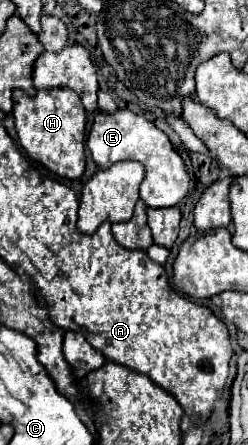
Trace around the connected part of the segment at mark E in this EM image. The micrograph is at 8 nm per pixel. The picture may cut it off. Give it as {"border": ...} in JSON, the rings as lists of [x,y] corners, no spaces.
{"border":[[[120,108],[110,114],[98,110],[88,132],[86,144],[90,148],[94,162],[100,168],[110,168],[112,164],[122,160],[136,160],[146,168],[146,176],[139,188],[139,197],[146,202],[148,208],[176,206],[188,192],[190,178],[186,174],[186,166],[174,150],[174,146],[170,144],[168,136],[162,130],[158,130],[152,122],[134,114],[128,108]]]}

